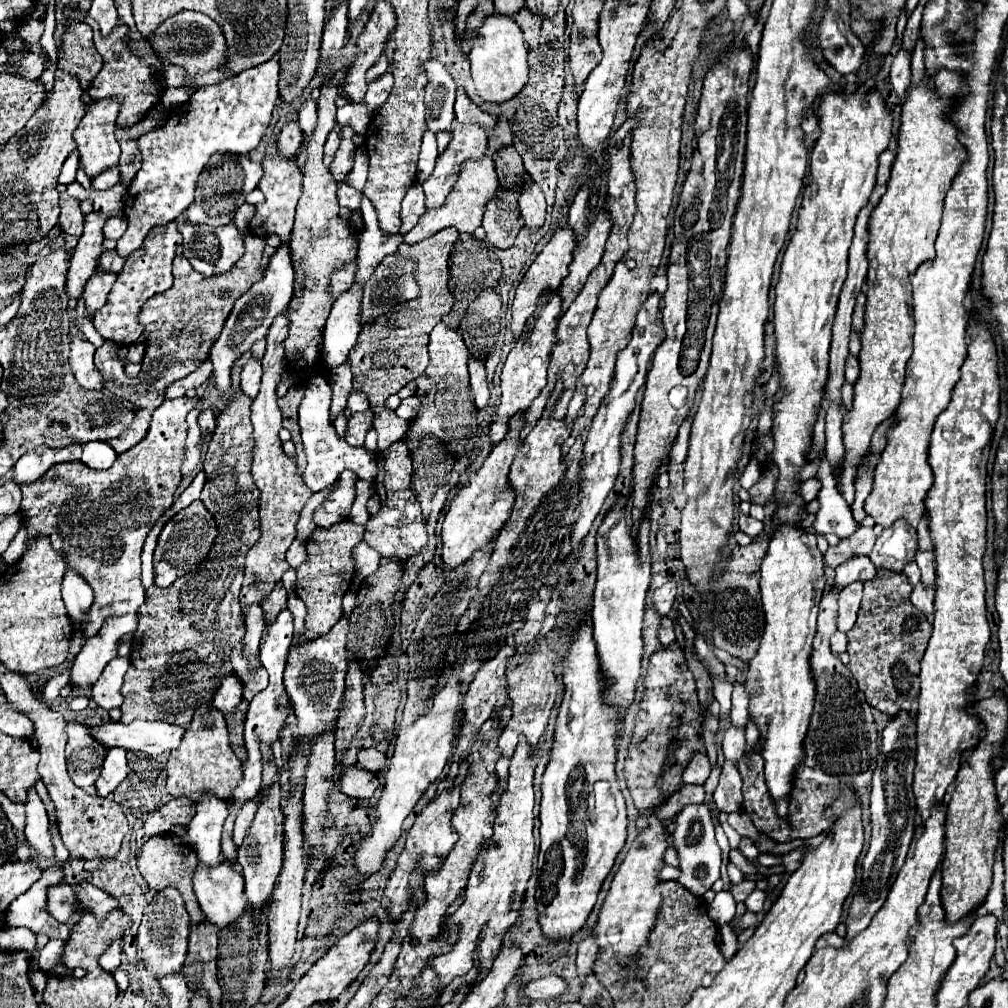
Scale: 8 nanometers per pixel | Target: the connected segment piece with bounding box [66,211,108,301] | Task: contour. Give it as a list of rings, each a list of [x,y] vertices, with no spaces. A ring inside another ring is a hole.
[[[88,213],[84,221],[84,233],[78,239],[78,245],[72,253],[70,267],[66,273],[66,295],[70,301],[76,301],[84,293],[84,285],[98,267],[100,261],[100,247],[104,241],[102,227],[108,221],[108,215],[102,213]]]

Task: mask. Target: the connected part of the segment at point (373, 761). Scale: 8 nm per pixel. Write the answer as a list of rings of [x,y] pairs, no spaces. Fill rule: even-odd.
[[[360,749],[356,763],[372,773],[378,773],[386,765],[386,757],[384,757],[384,753],[380,753],[376,749]]]

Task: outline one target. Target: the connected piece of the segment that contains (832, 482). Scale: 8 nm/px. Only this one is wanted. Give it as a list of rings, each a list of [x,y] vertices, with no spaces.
[[[824,449],[820,451],[820,467],[814,475],[820,481],[820,491],[818,491],[818,501],[820,501],[820,509],[816,513],[816,521],[814,521],[814,531],[818,533],[834,533],[840,539],[850,537],[856,529],[858,523],[854,521],[848,503],[842,499],[840,491],[836,489],[836,477],[834,471],[830,467],[830,463],[826,461],[826,453]]]

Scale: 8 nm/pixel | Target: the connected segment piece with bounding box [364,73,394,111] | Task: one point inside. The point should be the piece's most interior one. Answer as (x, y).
(379, 89)

